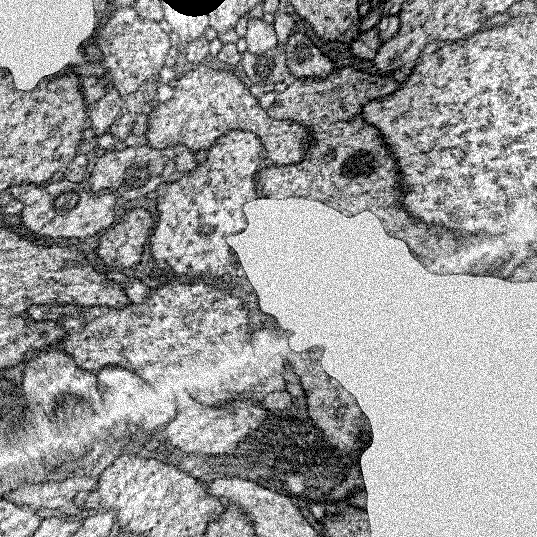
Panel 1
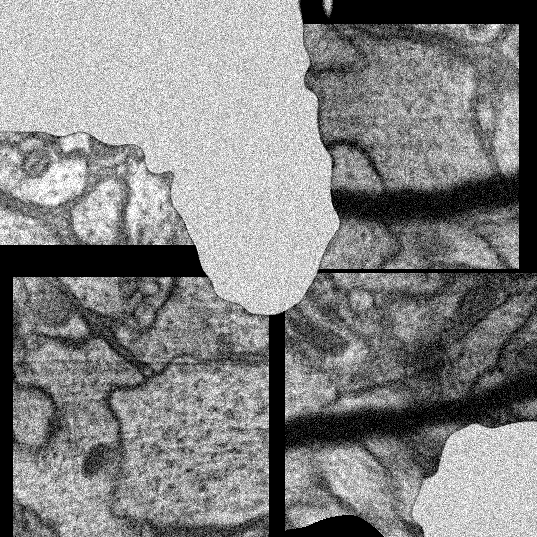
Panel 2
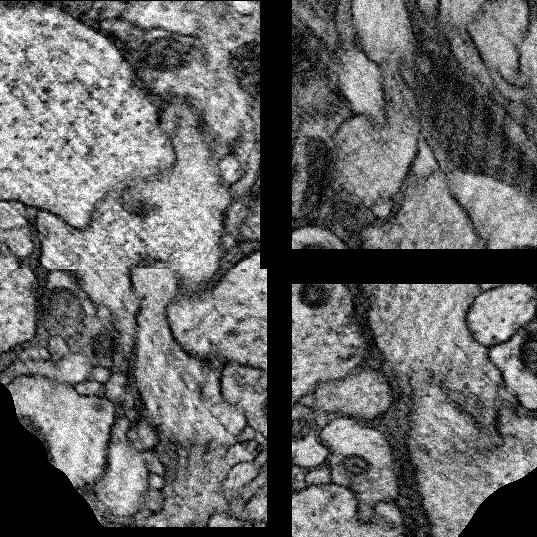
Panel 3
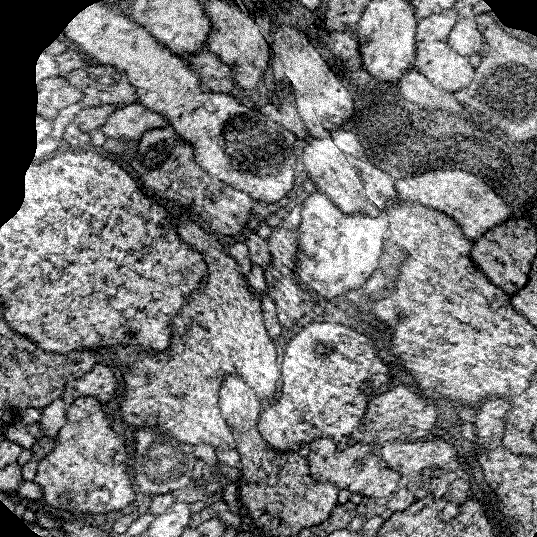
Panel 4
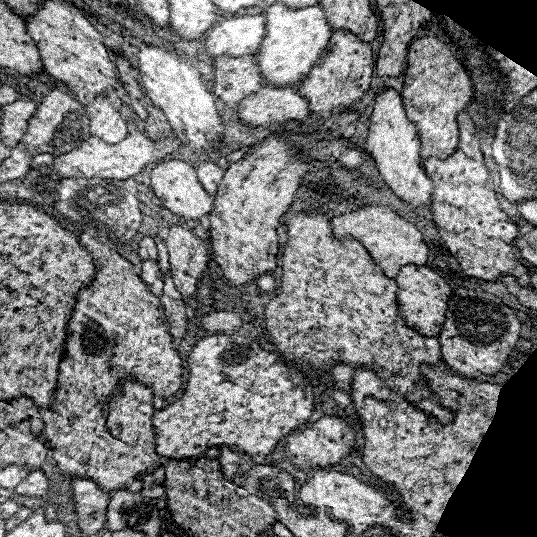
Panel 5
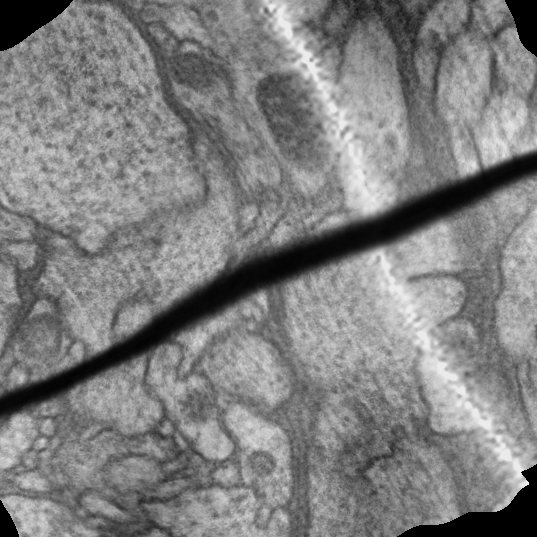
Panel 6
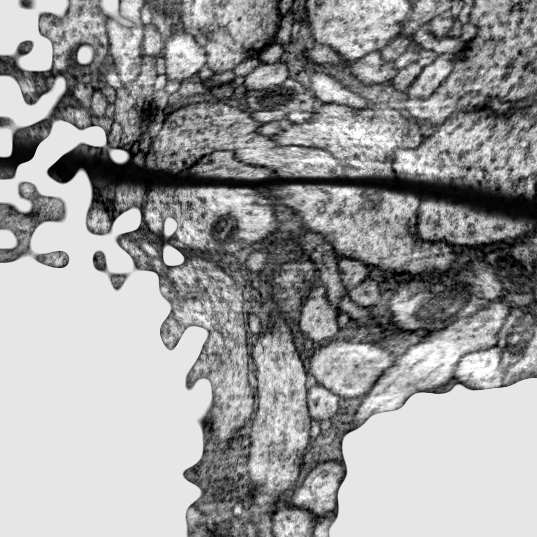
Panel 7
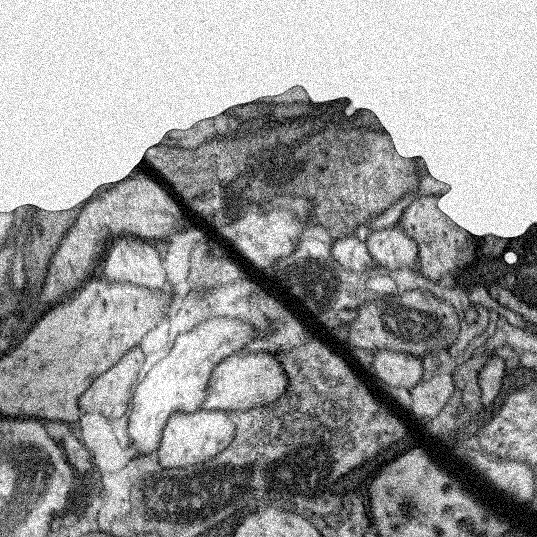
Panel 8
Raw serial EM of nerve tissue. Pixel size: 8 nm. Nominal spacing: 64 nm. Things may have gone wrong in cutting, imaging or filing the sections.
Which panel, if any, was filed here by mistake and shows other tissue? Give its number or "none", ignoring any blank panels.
8

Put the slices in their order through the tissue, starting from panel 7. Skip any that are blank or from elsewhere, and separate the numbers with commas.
7, 5, 1, 2, 3, 6, 4

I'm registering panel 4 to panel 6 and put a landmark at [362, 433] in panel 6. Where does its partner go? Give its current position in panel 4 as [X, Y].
[518, 407]

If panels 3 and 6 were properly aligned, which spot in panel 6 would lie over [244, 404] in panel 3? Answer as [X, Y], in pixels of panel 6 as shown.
[164, 390]

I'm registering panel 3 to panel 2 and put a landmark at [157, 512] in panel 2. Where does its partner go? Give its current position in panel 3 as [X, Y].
[145, 112]

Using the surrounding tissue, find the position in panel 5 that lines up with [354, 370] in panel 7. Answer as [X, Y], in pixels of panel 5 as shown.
[169, 180]

